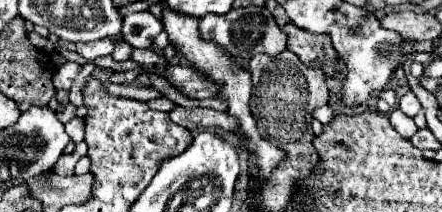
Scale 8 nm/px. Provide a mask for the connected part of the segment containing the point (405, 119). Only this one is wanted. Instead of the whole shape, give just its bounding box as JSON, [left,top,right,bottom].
[390,107,418,139]

